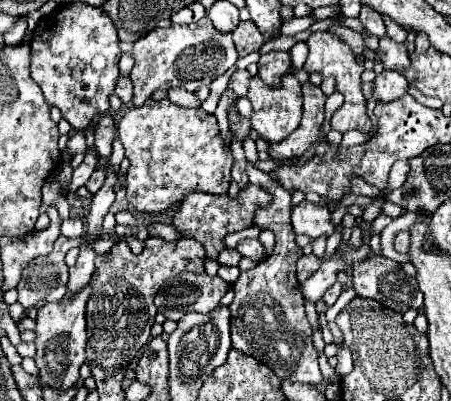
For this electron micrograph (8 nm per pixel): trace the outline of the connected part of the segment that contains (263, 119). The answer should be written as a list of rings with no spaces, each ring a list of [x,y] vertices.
[[[286,74],[282,78],[280,86],[266,86],[258,76],[254,76],[248,84],[248,98],[252,102],[252,128],[258,132],[260,138],[268,142],[282,142],[286,136],[290,136],[298,126],[302,118],[302,90],[296,76]]]

